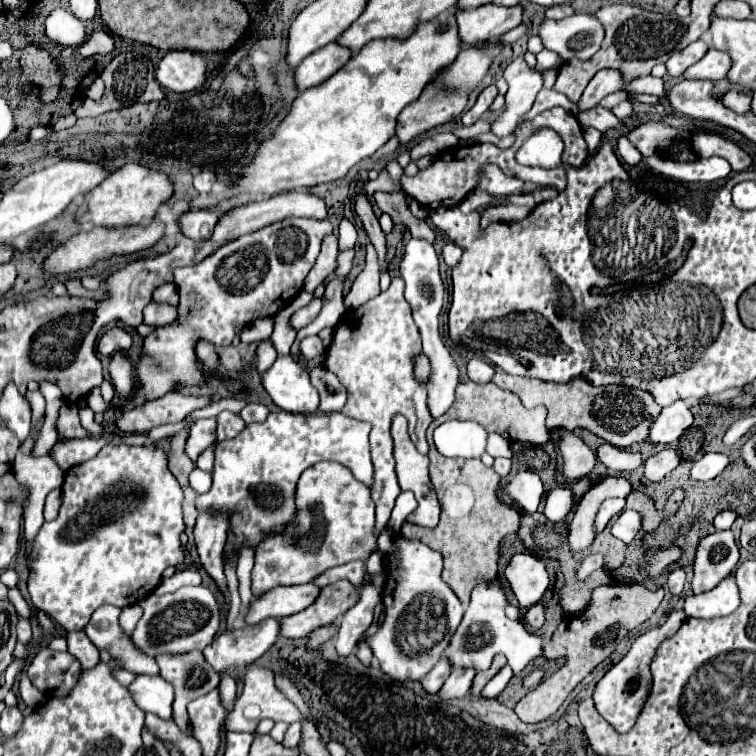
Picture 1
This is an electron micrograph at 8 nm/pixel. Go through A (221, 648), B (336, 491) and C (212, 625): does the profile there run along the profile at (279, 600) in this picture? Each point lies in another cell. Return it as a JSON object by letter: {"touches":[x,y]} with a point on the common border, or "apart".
{"A":{"touches":[260,621]},"B":{"touches":[283,585]},"C":"apart"}

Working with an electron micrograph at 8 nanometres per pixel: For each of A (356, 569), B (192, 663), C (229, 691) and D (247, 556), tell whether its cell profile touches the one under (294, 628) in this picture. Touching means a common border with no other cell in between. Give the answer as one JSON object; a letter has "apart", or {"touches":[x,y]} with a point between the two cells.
{"A":{"touches":[351,584]},"B":"apart","C":"apart","D":"apart"}

